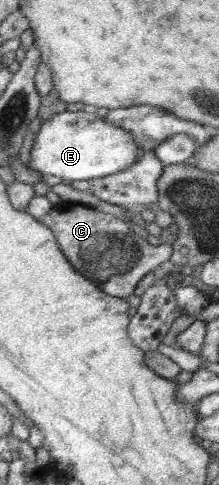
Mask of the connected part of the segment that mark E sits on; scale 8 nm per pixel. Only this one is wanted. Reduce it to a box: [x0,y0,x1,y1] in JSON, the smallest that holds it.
[30,111,143,182]

